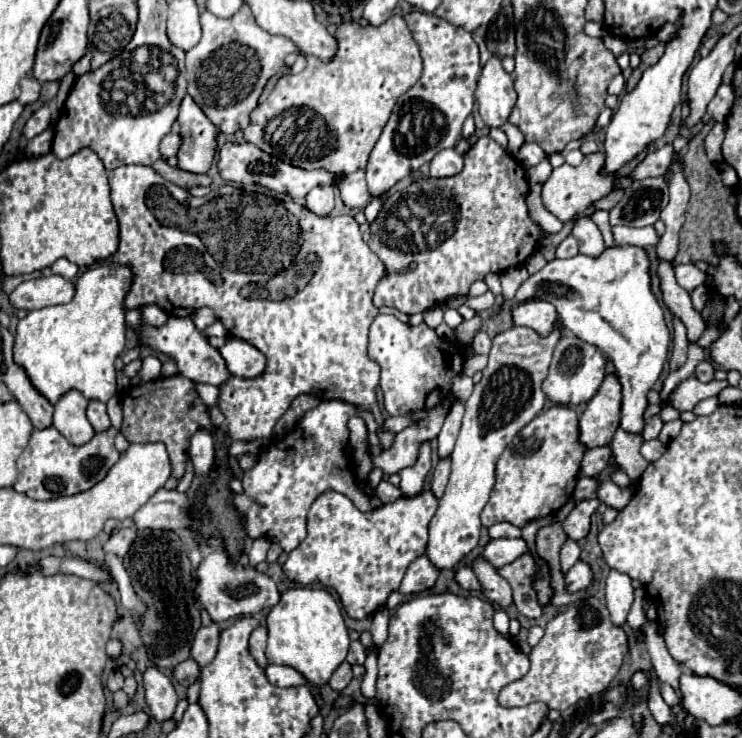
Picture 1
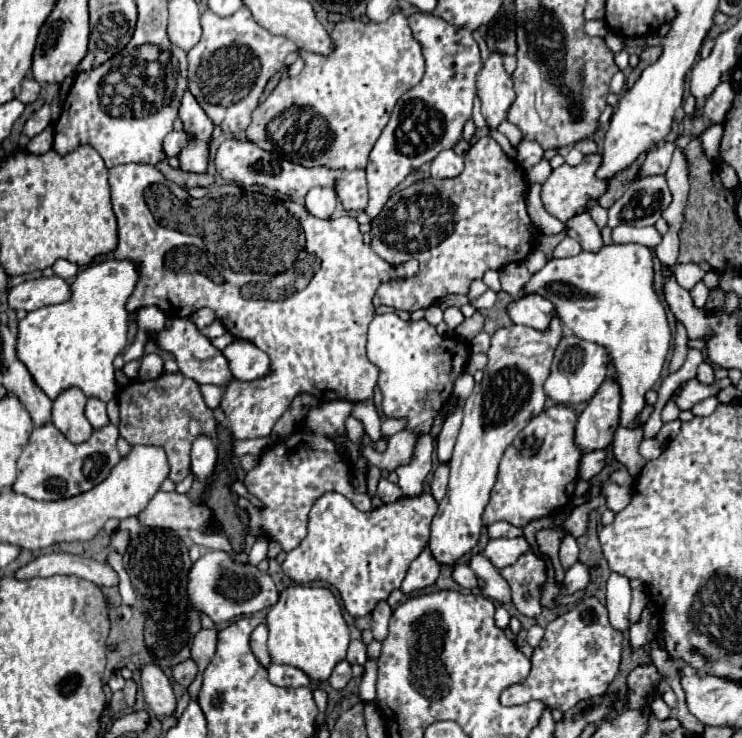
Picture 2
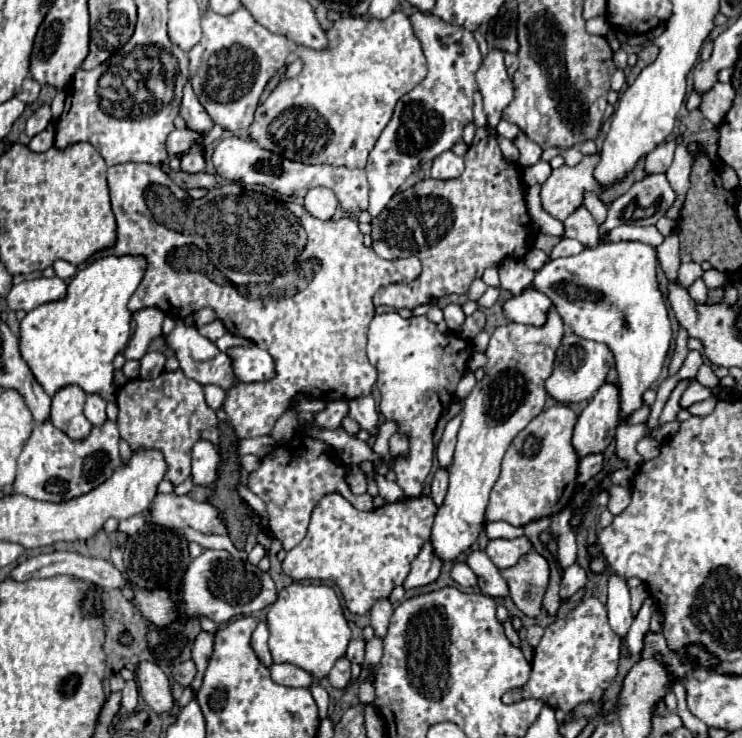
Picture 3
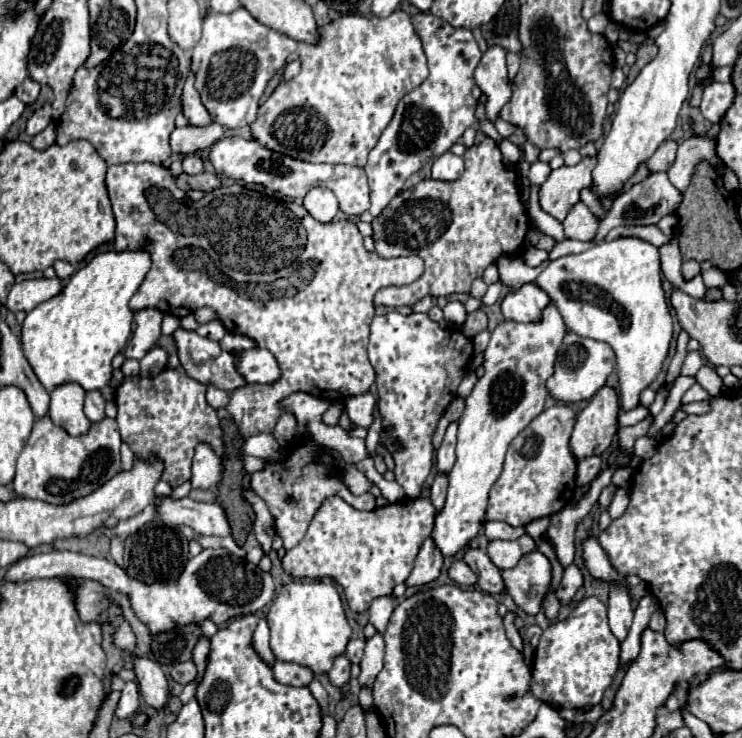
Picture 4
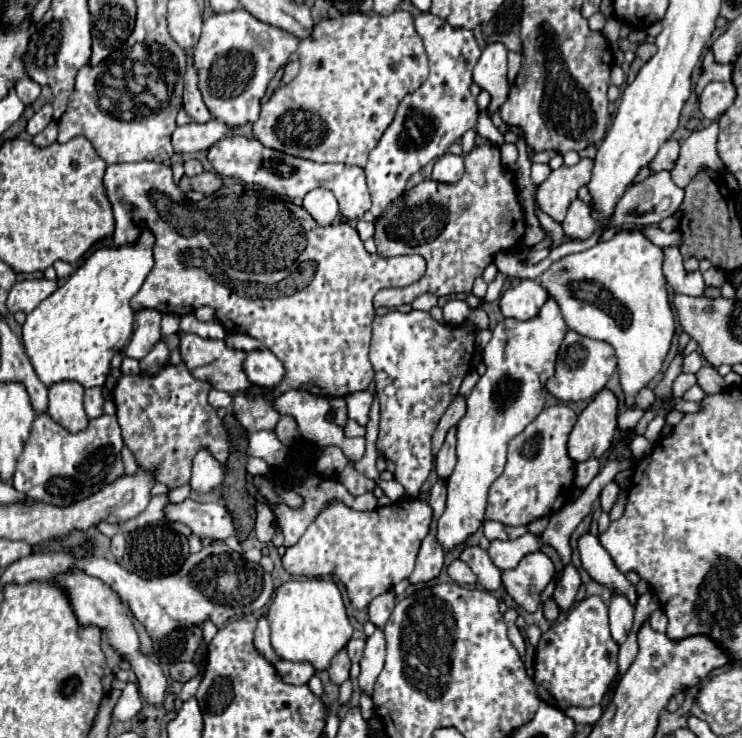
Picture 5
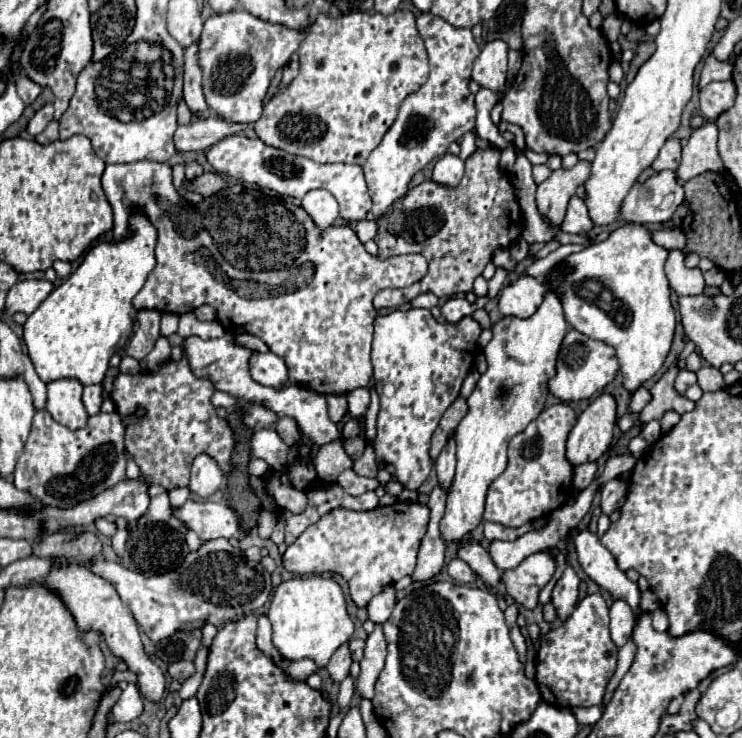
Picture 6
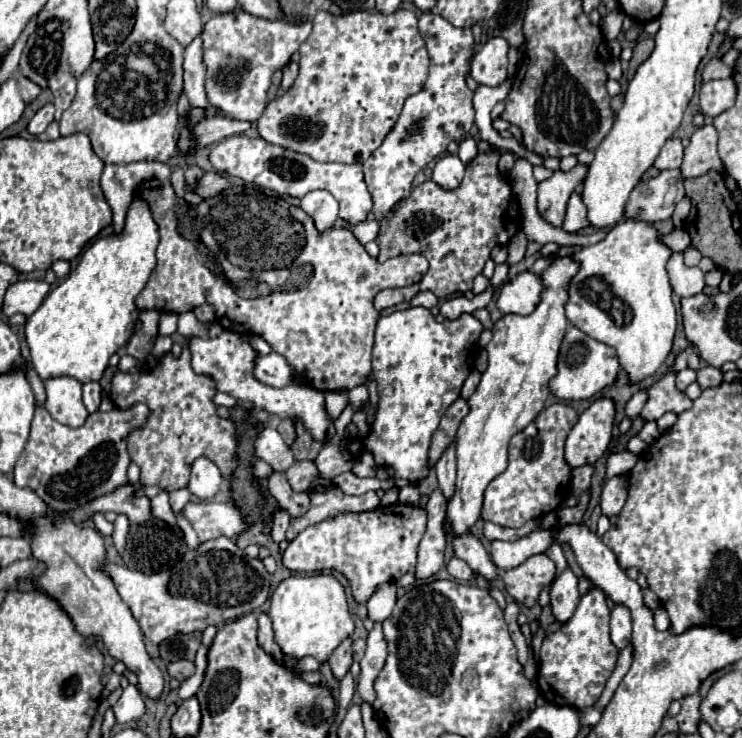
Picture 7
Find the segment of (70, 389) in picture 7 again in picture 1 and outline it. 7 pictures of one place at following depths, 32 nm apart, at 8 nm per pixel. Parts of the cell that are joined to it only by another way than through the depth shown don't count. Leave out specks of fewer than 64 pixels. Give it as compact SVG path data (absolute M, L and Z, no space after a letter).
M70 390L54 404L54 428L70 444L86 444L94 436L94 428L86 418L88 400L82 392Z

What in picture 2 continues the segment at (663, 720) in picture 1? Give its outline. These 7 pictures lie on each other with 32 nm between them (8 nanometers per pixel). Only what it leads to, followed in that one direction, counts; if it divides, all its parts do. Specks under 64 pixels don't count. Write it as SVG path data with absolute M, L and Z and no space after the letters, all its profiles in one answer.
M660 696L650 704L650 708L652 708L652 714L656 714L656 718L660 718L660 720L664 720L664 718L672 716L672 710L664 704L664 700L662 700Z

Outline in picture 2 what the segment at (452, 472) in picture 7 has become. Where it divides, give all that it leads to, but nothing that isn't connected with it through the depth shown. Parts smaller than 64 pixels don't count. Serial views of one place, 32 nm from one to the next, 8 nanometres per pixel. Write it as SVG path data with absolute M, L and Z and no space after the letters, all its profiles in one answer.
M456 408L456 412L446 418L446 422L444 422L444 426L438 434L436 454L438 454L440 464L448 464L450 458L452 458L452 450L454 450L454 444L456 444L460 422L462 422L462 408Z

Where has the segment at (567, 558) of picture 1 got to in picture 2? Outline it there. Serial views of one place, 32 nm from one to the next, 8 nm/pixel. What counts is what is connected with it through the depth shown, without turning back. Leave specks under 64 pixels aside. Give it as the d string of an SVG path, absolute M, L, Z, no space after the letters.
M564 530L564 538L560 544L560 562L564 564L564 570L568 570L578 560L578 546L576 538Z

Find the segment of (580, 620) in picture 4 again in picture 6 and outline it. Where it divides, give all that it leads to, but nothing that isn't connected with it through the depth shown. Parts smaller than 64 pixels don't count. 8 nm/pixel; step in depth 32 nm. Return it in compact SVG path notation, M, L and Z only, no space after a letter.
M588 594L578 602L568 620L540 640L536 684L542 700L556 708L600 704L608 678L616 670L616 656L618 648L608 632L608 604L602 594Z

